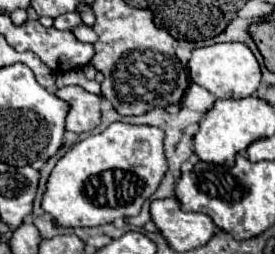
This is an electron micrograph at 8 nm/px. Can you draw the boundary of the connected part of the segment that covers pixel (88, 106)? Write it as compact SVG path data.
M64 86L54 94L70 106L66 114L66 130L82 134L94 130L100 124L100 96L86 92L82 86Z

